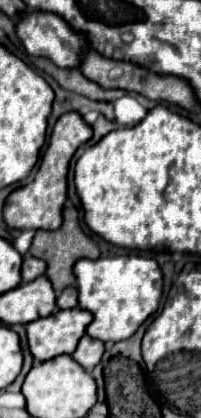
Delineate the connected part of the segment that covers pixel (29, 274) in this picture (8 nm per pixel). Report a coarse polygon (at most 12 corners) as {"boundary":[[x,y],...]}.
{"boundary":[[32,255],[24,257],[22,283],[46,273],[46,263]]}

